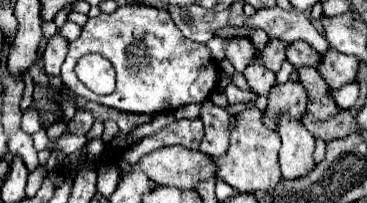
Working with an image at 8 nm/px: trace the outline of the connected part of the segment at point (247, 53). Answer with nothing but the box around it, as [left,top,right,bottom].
[226,38,258,72]

